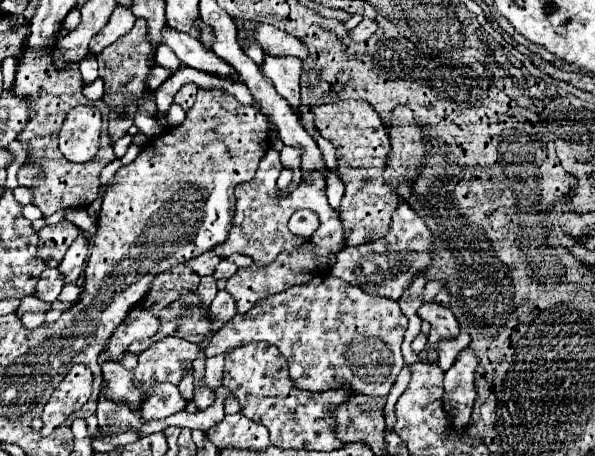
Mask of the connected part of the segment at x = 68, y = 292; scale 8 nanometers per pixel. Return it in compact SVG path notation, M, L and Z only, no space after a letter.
M65 285L63 291L59 293L59 301L75 303L79 299L79 293L81 293L81 287L79 285Z

